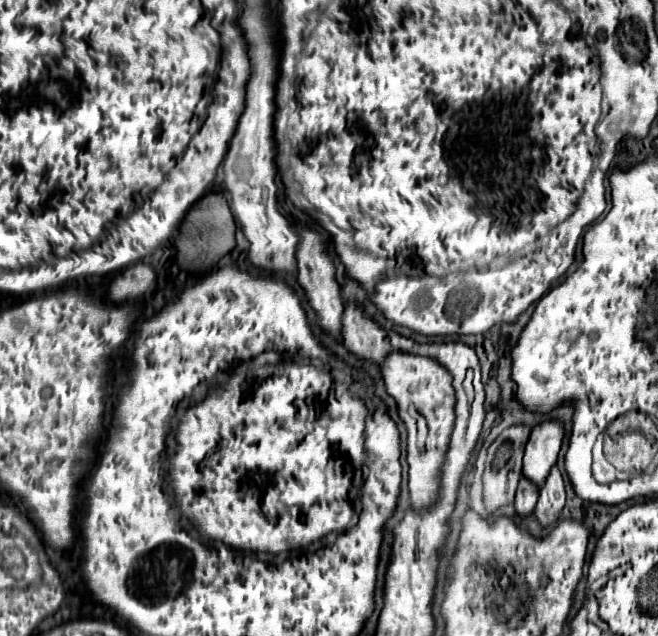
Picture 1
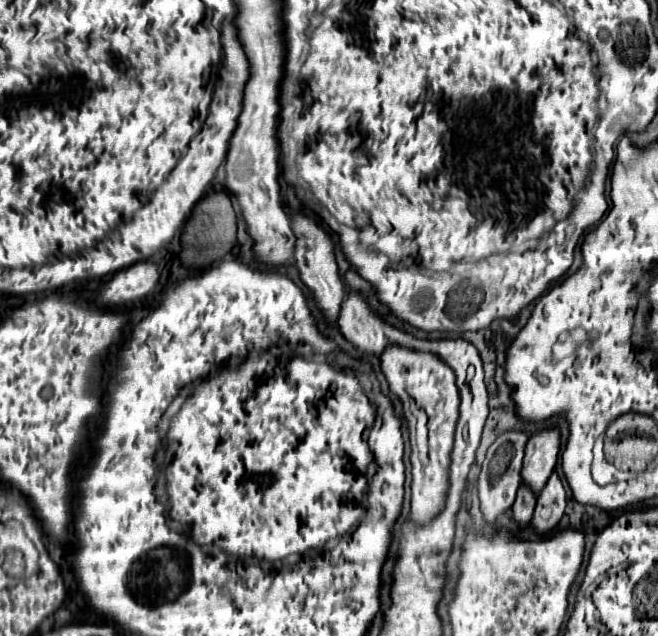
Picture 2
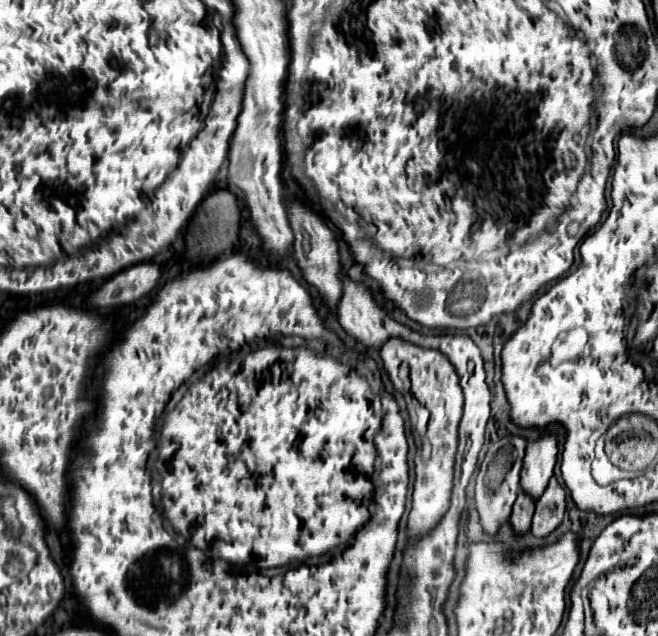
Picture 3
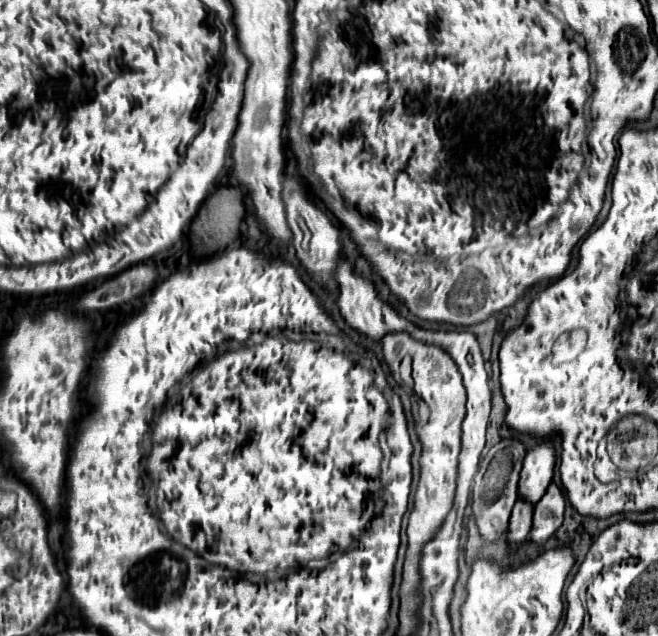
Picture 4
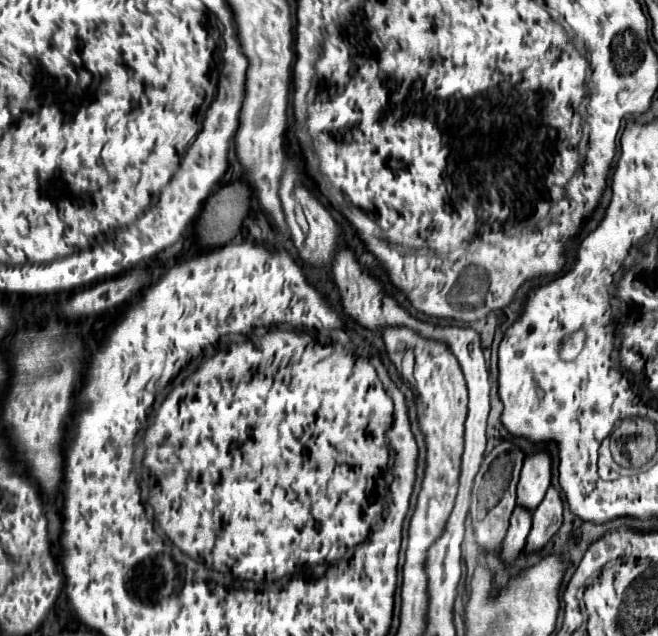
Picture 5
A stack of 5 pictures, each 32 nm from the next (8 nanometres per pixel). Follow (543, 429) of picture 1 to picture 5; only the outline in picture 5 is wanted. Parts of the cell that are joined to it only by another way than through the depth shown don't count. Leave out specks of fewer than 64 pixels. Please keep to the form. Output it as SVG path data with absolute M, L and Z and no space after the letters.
M536 452L524 460L516 494L518 506L526 506L526 510L530 512L538 508L538 504L546 496L546 490L550 488L550 468L552 462L546 452Z

